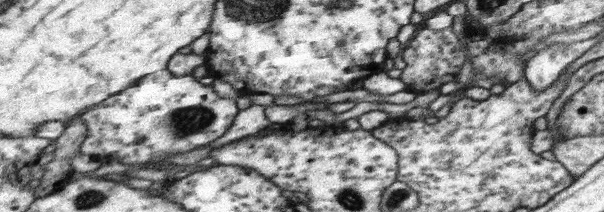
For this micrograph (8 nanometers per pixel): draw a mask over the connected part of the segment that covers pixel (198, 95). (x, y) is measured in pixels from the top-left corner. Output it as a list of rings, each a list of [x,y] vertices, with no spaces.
[[[169,69],[144,77],[137,85],[124,92],[111,96],[107,101],[89,109],[83,114],[89,126],[88,138],[83,142],[81,153],[108,161],[121,161],[127,165],[151,165],[161,163],[173,153],[189,153],[199,147],[211,145],[221,139],[235,123],[241,107],[239,99],[243,92],[234,98],[223,98],[212,85],[203,85],[195,75],[175,77]]]

